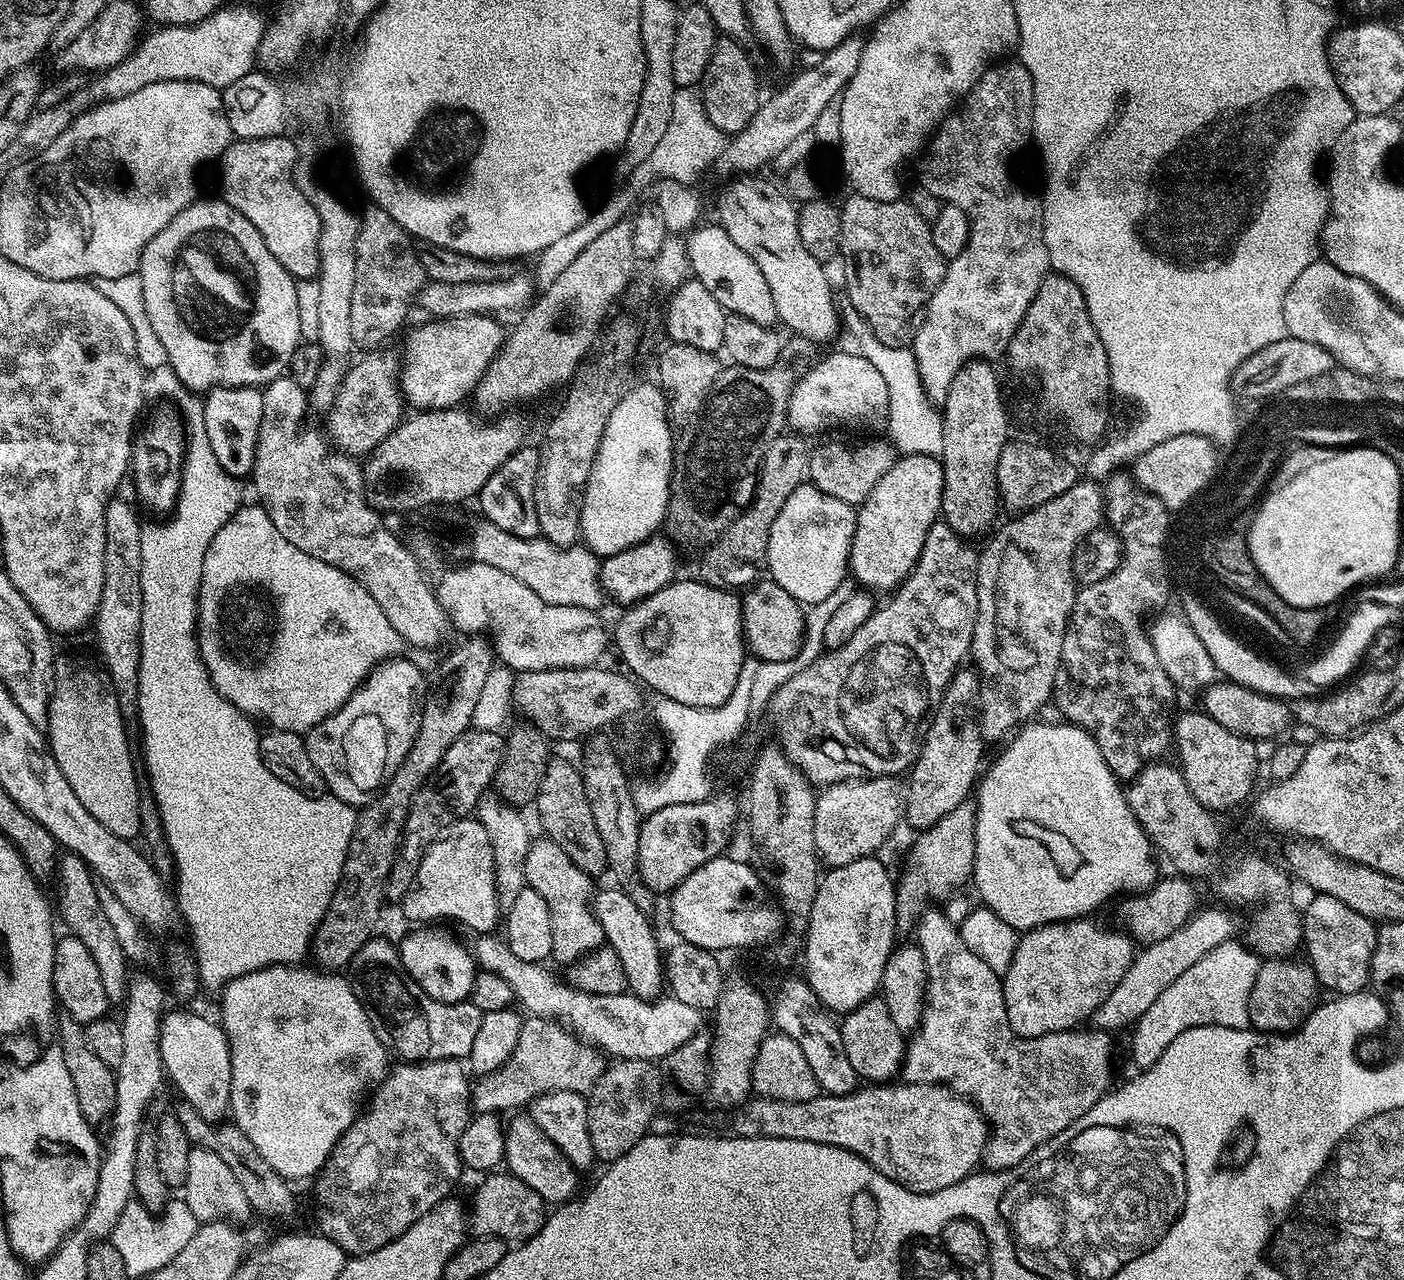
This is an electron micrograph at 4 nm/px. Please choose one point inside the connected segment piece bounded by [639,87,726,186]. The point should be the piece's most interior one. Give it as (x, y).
(691, 142)

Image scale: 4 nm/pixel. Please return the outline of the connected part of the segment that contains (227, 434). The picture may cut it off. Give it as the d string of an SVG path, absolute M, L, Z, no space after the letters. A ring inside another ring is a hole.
M259 387L251 388L210 388L203 397L202 411L204 413L204 425L206 426L206 438L210 438L210 450L214 450L214 458L231 476L244 478L252 471L256 462L256 443L258 442L258 426L262 426L262 398L263 391Z

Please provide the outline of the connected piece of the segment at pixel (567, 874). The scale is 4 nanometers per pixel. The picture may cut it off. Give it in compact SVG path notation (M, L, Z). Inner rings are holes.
M547 838L533 839L526 854L526 885L538 890L546 901L552 931L551 959L561 960L564 966L575 964L605 943L604 931L594 911L592 880L593 877L582 871L558 842Z

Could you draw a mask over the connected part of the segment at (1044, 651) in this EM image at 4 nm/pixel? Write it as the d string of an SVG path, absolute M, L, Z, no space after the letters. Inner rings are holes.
M1103 491L1098 494L1096 502L1068 500L1068 510L1052 510L1052 506L1054 497L1025 511L1019 517L1021 520L1012 520L1004 525L1001 523L995 529L996 537L985 546L984 552L982 548L976 561L978 614L970 660L982 673L982 687L978 692L978 723L981 736L988 742L998 739L1018 720L1031 721L1035 717L1032 715L1044 703L1047 705L1051 701L1052 687L1060 669L1064 631L1068 629L1068 615L1072 612L1078 591L1072 573L1072 559L1086 534L1101 527L1106 516L1106 496Z

